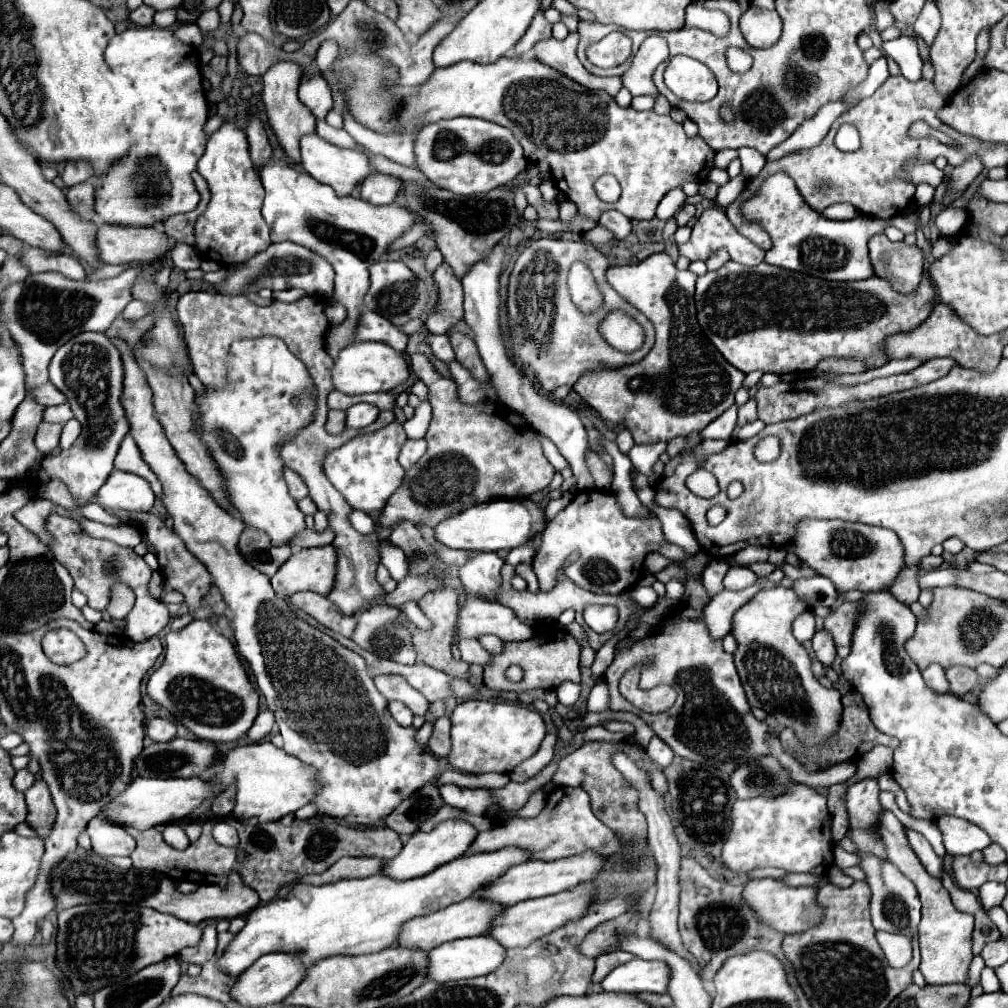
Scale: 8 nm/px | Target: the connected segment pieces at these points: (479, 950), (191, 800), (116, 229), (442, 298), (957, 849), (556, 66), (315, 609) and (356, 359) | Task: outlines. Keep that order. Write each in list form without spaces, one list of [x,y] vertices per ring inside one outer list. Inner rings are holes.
[[[475,936],[475,938],[461,938],[461,940],[451,940],[427,954],[427,980],[435,982],[451,982],[451,980],[461,980],[461,978],[471,978],[471,976],[485,976],[493,972],[505,958],[505,948],[499,946],[497,942],[491,942],[491,938]]]
[[[133,778],[127,788],[111,800],[103,810],[101,816],[105,816],[109,822],[117,826],[131,826],[137,830],[147,830],[155,828],[167,822],[177,822],[183,820],[195,806],[203,802],[203,798],[215,788],[209,784],[201,782],[199,778]]]
[[[101,222],[97,226],[97,256],[103,264],[159,262],[169,250],[169,240],[155,228],[119,226]]]
[[[445,262],[439,270],[433,272],[433,278],[439,286],[439,306],[425,322],[431,334],[447,334],[459,320],[463,320],[463,288],[461,280],[455,278],[455,272]]]
[[[943,816],[937,820],[937,826],[943,834],[943,842],[947,848],[947,854],[971,854],[975,850],[983,850],[991,844],[991,838],[987,832],[983,832],[979,826],[955,818],[955,816]]]
[[[569,34],[565,40],[555,38],[541,40],[533,46],[533,58],[545,66],[551,66],[553,70],[565,74],[567,78],[575,80],[577,84],[589,90],[605,90],[609,96],[615,96],[623,86],[621,78],[601,78],[589,74],[575,54],[577,42],[579,42],[577,34]]]
[[[297,592],[289,598],[291,604],[299,606],[301,610],[305,610],[307,614],[311,614],[319,624],[331,628],[333,632],[351,638],[351,634],[355,632],[357,626],[357,618],[355,616],[347,616],[343,614],[331,600],[327,600],[321,594],[313,594],[313,592]]]
[[[353,342],[347,350],[339,352],[335,366],[331,370],[335,390],[345,394],[369,394],[369,392],[389,392],[403,386],[411,372],[405,354],[395,352],[391,346],[383,342]]]

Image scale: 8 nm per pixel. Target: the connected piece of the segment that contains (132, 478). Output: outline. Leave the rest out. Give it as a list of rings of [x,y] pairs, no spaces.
[[[113,470],[111,478],[99,488],[99,504],[103,508],[121,508],[121,510],[135,510],[135,512],[149,512],[155,494],[147,480],[131,474]]]

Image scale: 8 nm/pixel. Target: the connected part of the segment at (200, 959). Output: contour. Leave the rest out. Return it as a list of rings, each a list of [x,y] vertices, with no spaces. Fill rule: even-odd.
[[[209,924],[203,928],[203,936],[199,944],[191,948],[183,948],[179,952],[179,958],[185,962],[193,962],[193,964],[205,964],[207,960],[215,956],[215,948],[217,948],[217,930],[213,924]]]

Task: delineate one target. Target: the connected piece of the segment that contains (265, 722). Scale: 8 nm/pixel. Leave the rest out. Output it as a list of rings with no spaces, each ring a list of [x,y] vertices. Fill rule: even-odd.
[[[261,706],[261,708],[259,708],[259,716],[255,718],[251,730],[247,732],[249,740],[251,740],[251,742],[263,740],[265,736],[269,736],[273,724],[275,724],[275,720],[273,720],[273,712],[269,710],[269,706]]]

